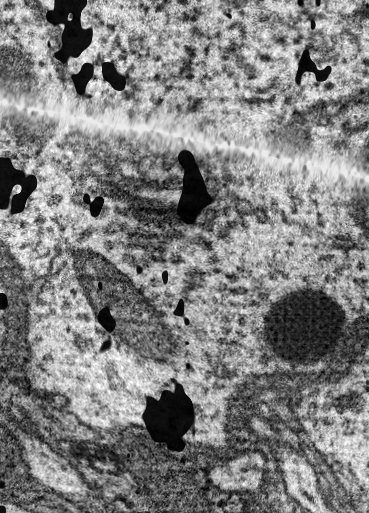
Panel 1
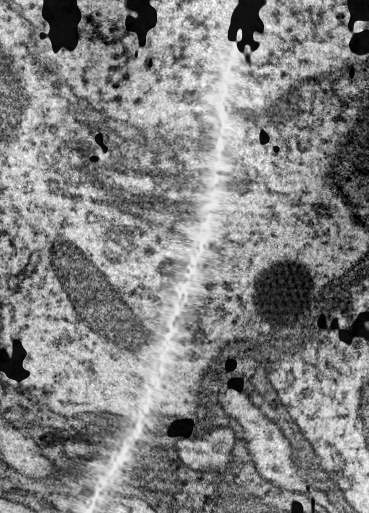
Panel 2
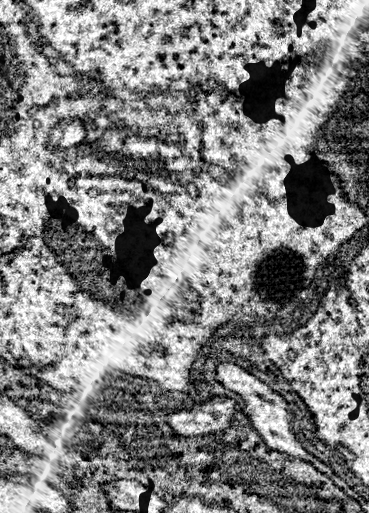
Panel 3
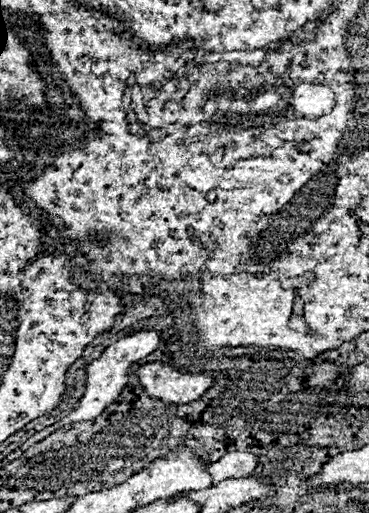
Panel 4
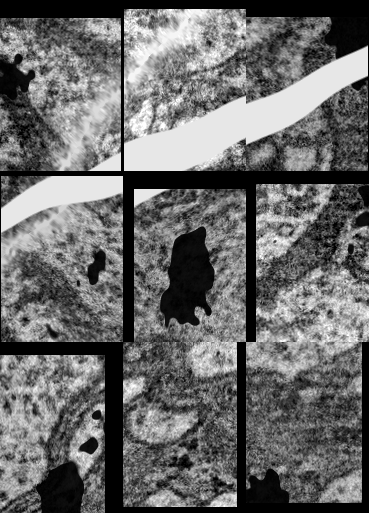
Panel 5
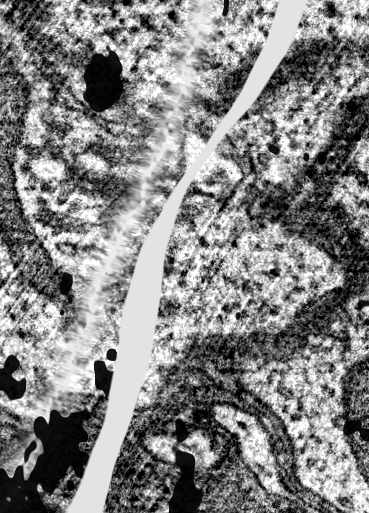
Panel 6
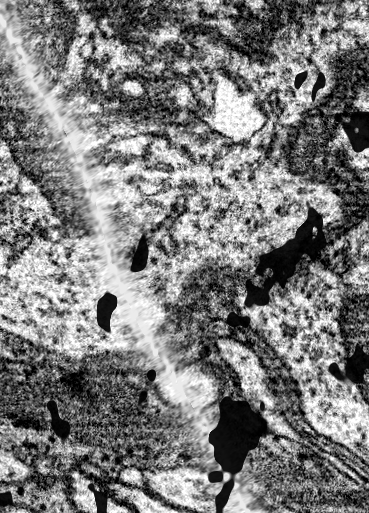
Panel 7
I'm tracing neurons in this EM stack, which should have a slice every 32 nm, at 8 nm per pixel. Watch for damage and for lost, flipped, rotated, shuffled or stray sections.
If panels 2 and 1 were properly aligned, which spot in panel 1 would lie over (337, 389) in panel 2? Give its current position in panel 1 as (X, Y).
(358, 419)

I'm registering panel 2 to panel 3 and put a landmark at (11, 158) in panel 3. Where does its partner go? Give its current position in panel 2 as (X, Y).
(19, 174)

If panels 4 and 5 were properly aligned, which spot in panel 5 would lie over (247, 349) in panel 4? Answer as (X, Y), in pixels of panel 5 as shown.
(224, 381)

